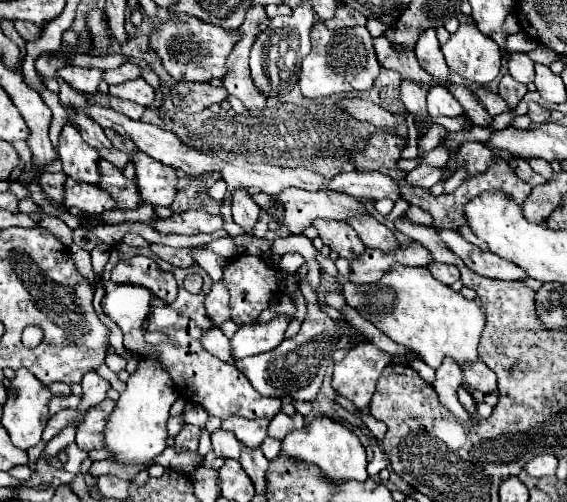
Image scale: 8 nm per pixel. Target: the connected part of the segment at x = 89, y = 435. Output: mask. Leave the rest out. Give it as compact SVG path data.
M105 398L101 404L93 406L83 422L79 424L77 428L77 438L75 438L75 444L85 450L85 452L91 452L95 448L103 448L105 446L105 424L111 416L111 412L115 410L115 402L111 398Z

